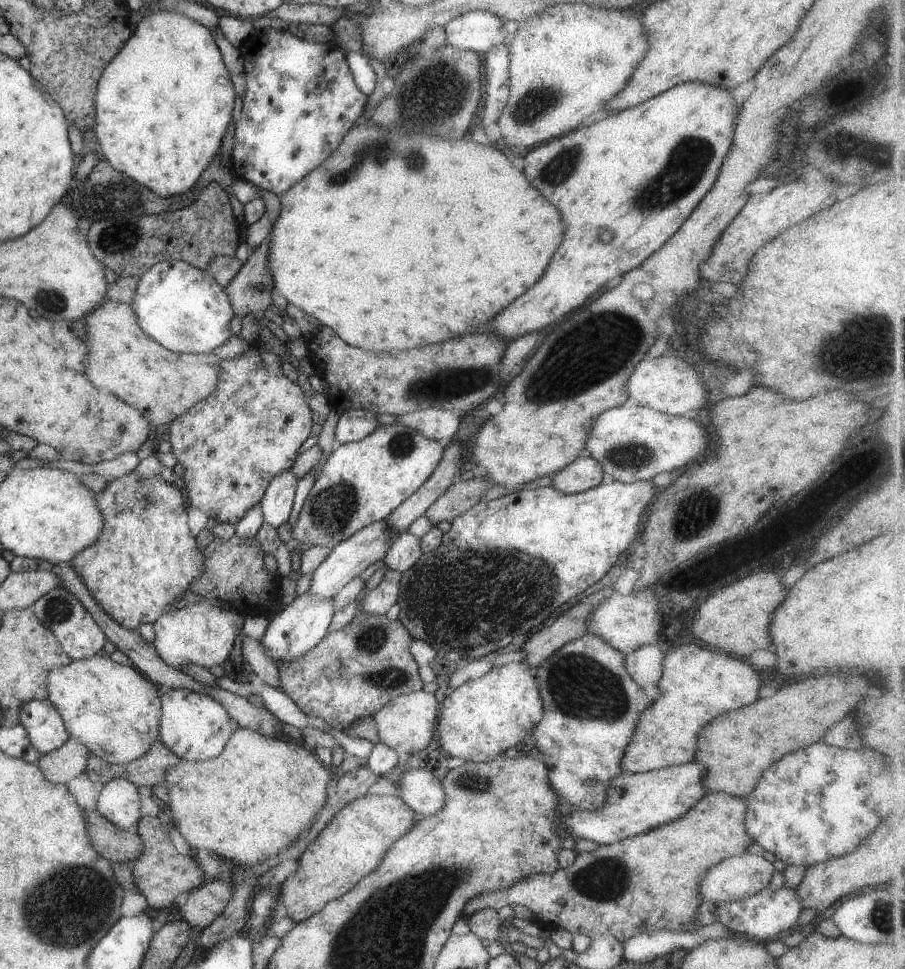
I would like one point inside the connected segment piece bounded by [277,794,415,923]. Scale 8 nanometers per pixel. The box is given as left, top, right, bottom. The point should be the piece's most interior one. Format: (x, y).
(353, 841)

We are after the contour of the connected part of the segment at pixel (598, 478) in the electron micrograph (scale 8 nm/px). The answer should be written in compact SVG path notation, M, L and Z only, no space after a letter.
M581 454L551 477L550 486L563 494L580 493L606 480L601 464L589 454Z

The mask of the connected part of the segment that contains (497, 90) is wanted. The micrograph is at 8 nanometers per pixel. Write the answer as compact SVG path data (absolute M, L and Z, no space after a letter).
M509 41L490 48L483 61L483 126L496 122L508 99Z

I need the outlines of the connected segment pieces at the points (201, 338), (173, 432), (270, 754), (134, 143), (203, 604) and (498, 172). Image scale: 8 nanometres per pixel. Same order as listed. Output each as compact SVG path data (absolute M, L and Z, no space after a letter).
M176 260L151 265L132 296L130 307L141 330L167 350L181 353L211 353L231 335L229 320L234 315L228 294L205 270Z
M257 341L250 344L250 348L247 349L239 358L220 359L218 381L215 390L205 399L190 406L183 414L174 418L168 426L164 428L169 433L168 441L171 444L171 452L176 458L176 462L183 467L182 480L187 488L187 498L189 498L190 506L201 510L207 518L215 518L216 523L229 522L229 524L235 524L242 518L249 508L254 504L260 502L268 482L273 480L278 472L286 471L292 467L296 456L308 443L309 434L311 433L311 425L317 419L311 418L311 410L307 406L306 399L301 391L301 388L292 380L285 377L281 372L281 366L279 363L279 357L271 352L265 352Z
M237 728L227 739L224 749L216 756L204 761L186 761L178 759L175 766L169 767L164 772L165 788L168 792L168 800L166 801L168 820L177 823L177 830L184 838L185 842L193 849L205 849L210 854L215 854L227 862L233 862L237 865L243 864L243 868L251 867L257 863L263 862L275 856L282 849L290 846L304 831L307 831L317 811L325 804L327 793L330 785L329 773L327 767L313 753L312 749L306 747L301 742L293 742L293 740L279 740L279 738L263 736L259 731L252 731L248 728Z
M173 11L145 15L99 75L92 130L111 168L155 192L171 196L191 190L215 156L231 122L235 91L213 35L205 26Z
M206 600L186 604L180 609L169 609L152 624L154 630L153 646L156 655L169 666L183 671L188 665L203 667L222 664L229 656L233 640L240 633L244 618L242 614L225 608L218 609Z
M367 122L366 124L357 124L350 128L340 140L339 146L325 159L319 166L310 170L301 180L293 183L284 193L279 197L280 212L276 222L273 224L266 241L269 242L268 248L268 267L273 279L275 290L279 291L284 299L305 312L315 317L321 326L327 326L341 339L344 343L360 348L366 351L389 352L409 350L415 347L427 346L435 343L442 343L447 339L454 339L469 333L476 333L477 331L487 330L487 324L498 313L503 310L512 300L515 300L520 294L523 294L543 274L551 254L555 252L555 248L561 242L561 234L563 234L563 222L561 222L561 214L533 188L529 186L529 182L525 180L525 175L517 172L515 167L507 161L506 154L502 148L496 145L481 145L467 142L467 140L439 140L439 138L427 138L427 136L399 136L399 134L391 134L389 129L375 128L375 125Z

